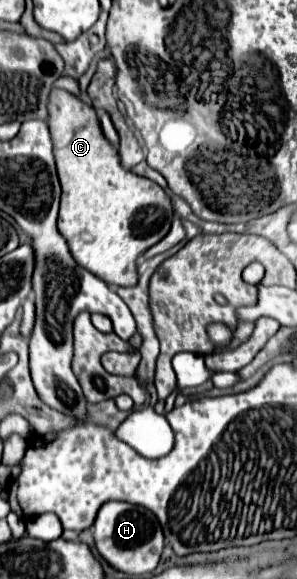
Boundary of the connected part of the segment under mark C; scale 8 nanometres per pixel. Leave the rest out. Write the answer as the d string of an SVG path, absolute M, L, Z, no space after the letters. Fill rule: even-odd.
M52 89L48 103L48 127L54 141L54 155L62 185L62 203L58 215L60 235L68 241L68 247L74 253L72 257L78 265L82 265L108 285L132 287L134 283L138 283L138 255L162 241L170 231L174 219L170 197L158 183L126 171L120 165L120 155L104 137L94 107L80 101L76 95L62 89Z

